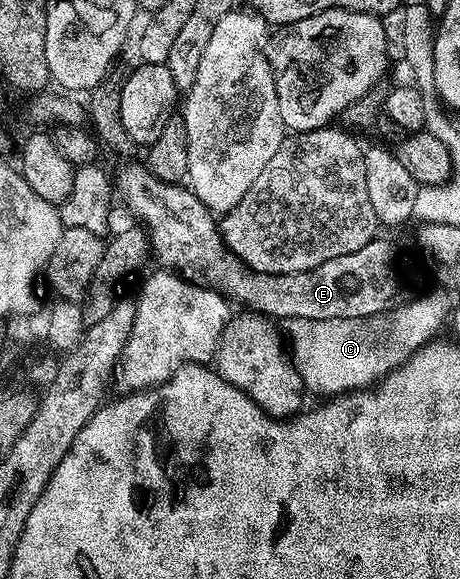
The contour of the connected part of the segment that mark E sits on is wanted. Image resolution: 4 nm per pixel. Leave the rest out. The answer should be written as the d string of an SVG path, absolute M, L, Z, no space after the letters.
M145 162L126 163L116 175L116 191L122 194L126 207L135 215L137 222L149 234L150 250L153 258L158 258L163 268L173 271L175 275L190 283L206 288L209 292L219 294L232 303L250 305L253 312L270 319L280 318L280 321L304 317L310 320L326 319L370 319L378 313L393 312L406 301L404 292L408 287L398 267L397 249L383 237L376 237L364 248L341 257L334 257L314 270L304 270L298 274L260 275L251 272L245 263L239 260L226 247L222 239L221 228L215 212L196 198L189 186L176 183L161 183L151 171L146 170Z

